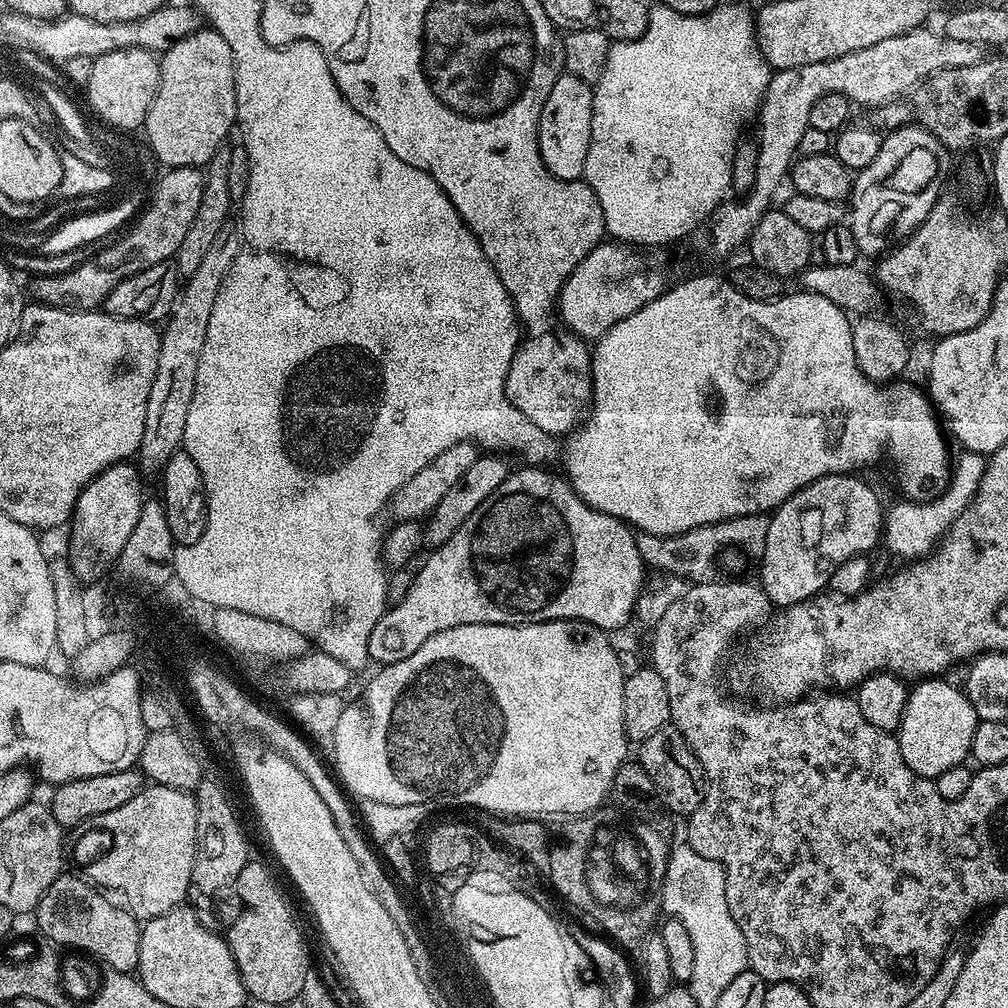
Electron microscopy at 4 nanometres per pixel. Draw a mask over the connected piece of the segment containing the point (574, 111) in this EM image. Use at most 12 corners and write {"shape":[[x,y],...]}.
{"shape":[[561,74],[542,106],[538,150],[554,178],[584,175],[589,81]]}

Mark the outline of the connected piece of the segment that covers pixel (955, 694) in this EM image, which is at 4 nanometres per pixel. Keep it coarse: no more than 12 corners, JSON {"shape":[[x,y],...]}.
{"shape":[[944,678],[913,683],[906,766],[934,778],[970,756],[974,706]]}

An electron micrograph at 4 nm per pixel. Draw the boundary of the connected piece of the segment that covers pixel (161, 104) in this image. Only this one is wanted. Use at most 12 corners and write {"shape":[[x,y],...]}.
{"shape":[[211,26],[159,57],[142,128],[165,169],[207,166],[236,124]]}

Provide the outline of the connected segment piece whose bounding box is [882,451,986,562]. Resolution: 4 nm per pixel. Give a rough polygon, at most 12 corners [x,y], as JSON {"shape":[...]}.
{"shape":[[961,451],[942,495],[887,509],[882,540],[901,561],[927,557],[982,482]]}

